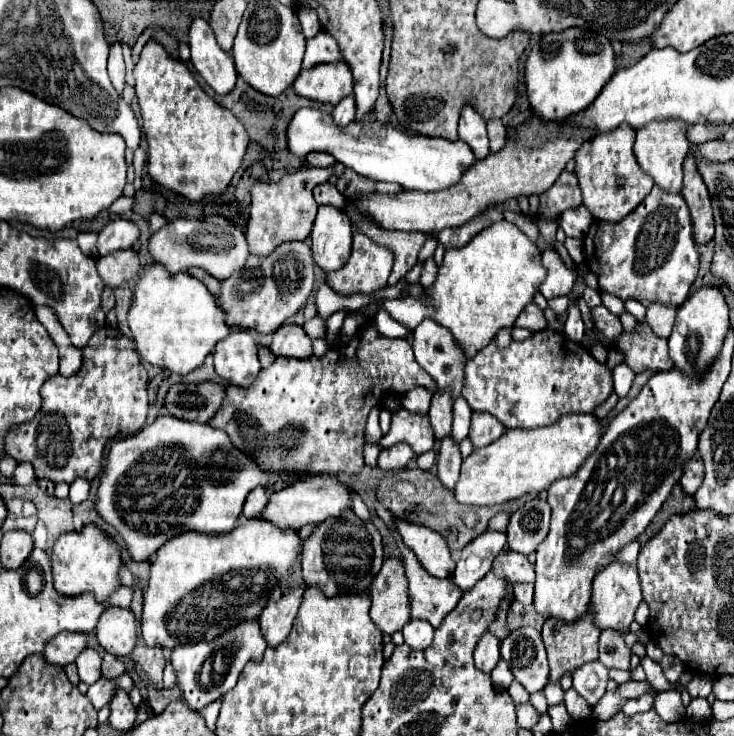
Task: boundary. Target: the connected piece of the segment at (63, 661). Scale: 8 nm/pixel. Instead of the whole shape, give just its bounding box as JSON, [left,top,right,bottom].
[43,633,91,665]

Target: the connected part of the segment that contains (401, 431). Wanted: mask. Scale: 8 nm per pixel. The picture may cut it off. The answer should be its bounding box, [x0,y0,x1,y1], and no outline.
[381,407,435,455]

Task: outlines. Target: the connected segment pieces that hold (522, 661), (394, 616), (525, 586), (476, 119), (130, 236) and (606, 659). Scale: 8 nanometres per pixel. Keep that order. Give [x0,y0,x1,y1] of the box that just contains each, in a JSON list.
[[501,627,549,691],[371,557,409,635],[513,583,533,607],[459,103,489,159],[97,217,139,257],[599,629,631,669]]

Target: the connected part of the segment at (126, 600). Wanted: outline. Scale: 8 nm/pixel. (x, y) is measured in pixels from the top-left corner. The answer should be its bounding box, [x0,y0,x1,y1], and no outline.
[107,587,133,607]

